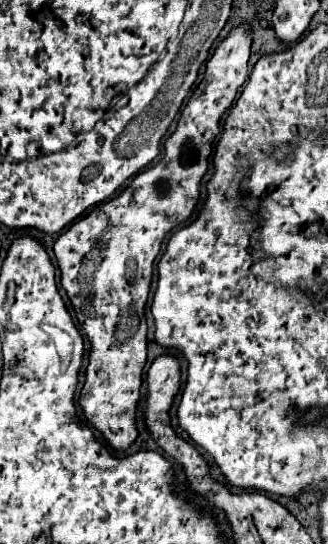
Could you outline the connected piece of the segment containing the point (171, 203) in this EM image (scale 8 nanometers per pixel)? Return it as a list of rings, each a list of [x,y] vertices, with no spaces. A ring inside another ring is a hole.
[[[241,24],[241,26],[237,26],[237,28],[235,28],[235,30],[233,30],[233,32],[231,32],[231,34],[229,34],[221,44],[219,44],[219,48],[217,48],[215,54],[211,56],[211,60],[207,60],[205,78],[199,82],[199,86],[195,88],[195,92],[193,92],[193,96],[191,96],[189,106],[187,106],[187,108],[183,110],[183,114],[179,116],[177,130],[167,138],[163,158],[161,158],[153,168],[147,168],[147,170],[139,172],[139,174],[131,180],[131,184],[129,184],[125,190],[121,190],[119,196],[115,196],[115,198],[111,198],[109,202],[97,206],[91,214],[87,214],[87,216],[81,218],[79,222],[75,222],[67,232],[63,232],[63,234],[57,238],[57,242],[55,242],[55,246],[53,246],[53,252],[55,252],[55,258],[57,258],[57,266],[59,266],[59,270],[61,270],[61,286],[63,286],[63,290],[67,292],[67,296],[69,296],[69,300],[71,300],[71,304],[73,304],[73,310],[75,310],[75,314],[77,314],[77,320],[79,320],[83,332],[85,332],[87,338],[91,340],[89,366],[87,366],[85,386],[83,386],[81,396],[79,396],[79,404],[81,404],[81,408],[83,408],[83,412],[85,412],[85,418],[87,418],[87,420],[89,420],[89,422],[91,422],[91,424],[93,424],[93,426],[95,426],[95,428],[105,436],[105,440],[107,440],[115,450],[127,450],[127,448],[135,442],[135,438],[137,438],[137,406],[139,406],[139,400],[141,400],[143,368],[145,368],[145,362],[147,362],[147,318],[145,318],[145,304],[147,304],[149,288],[151,288],[151,280],[153,280],[153,266],[155,266],[155,260],[157,260],[157,256],[159,256],[159,252],[161,252],[161,244],[163,244],[165,236],[167,236],[173,228],[177,228],[181,222],[189,220],[191,214],[195,212],[197,204],[199,204],[199,198],[201,198],[201,178],[203,178],[205,172],[207,172],[209,156],[211,156],[211,150],[213,150],[213,144],[211,144],[209,140],[215,140],[215,138],[219,136],[219,122],[221,122],[223,114],[231,108],[231,104],[233,104],[233,100],[235,100],[239,88],[241,88],[243,82],[247,80],[249,48],[251,48],[249,26],[247,26],[247,24]],[[93,262],[99,262],[99,268],[97,268],[95,272],[93,272]]]

